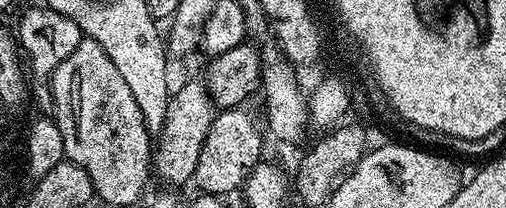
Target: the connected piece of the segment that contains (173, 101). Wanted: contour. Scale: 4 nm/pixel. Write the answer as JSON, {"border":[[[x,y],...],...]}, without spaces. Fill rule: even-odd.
{"border":[[[203,80],[188,81],[180,90],[173,92],[168,98],[166,107],[166,123],[154,141],[152,167],[155,176],[160,176],[165,186],[179,187],[193,180],[196,176],[198,155],[202,153],[202,143],[210,131],[210,123],[214,116],[212,94]]]}

